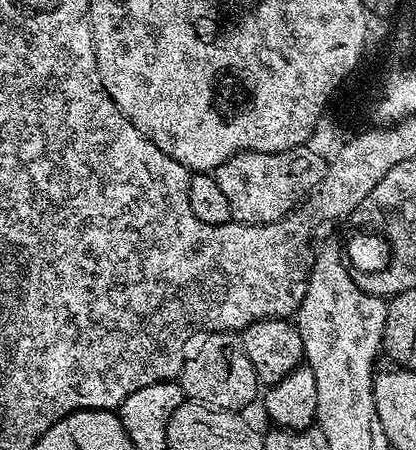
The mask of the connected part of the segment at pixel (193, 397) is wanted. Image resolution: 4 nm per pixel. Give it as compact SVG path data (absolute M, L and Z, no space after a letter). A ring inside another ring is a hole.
M212 332L198 341L195 353L184 359L177 383L188 401L218 408L220 412L238 413L246 404L256 403L261 382L253 370L253 362L243 349L242 339L234 332ZM192 355L192 356L191 356ZM256 395L256 396L255 396Z

